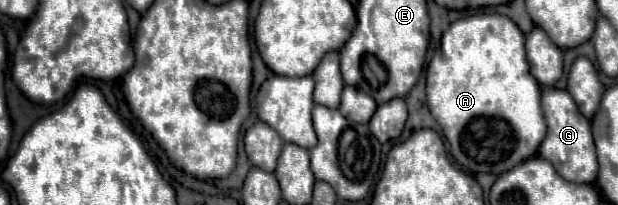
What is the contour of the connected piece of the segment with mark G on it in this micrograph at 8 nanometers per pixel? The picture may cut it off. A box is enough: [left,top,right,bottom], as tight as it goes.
[539,89,597,183]

